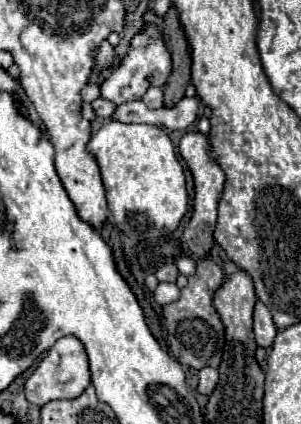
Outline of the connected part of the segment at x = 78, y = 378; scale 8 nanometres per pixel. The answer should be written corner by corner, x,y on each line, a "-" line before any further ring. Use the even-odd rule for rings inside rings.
64,336
46,352
40,366
26,380
24,394
30,404
44,406
46,402
52,402
52,400
78,398
88,384
90,384
90,370
88,370
88,356
86,356
84,344
76,336

